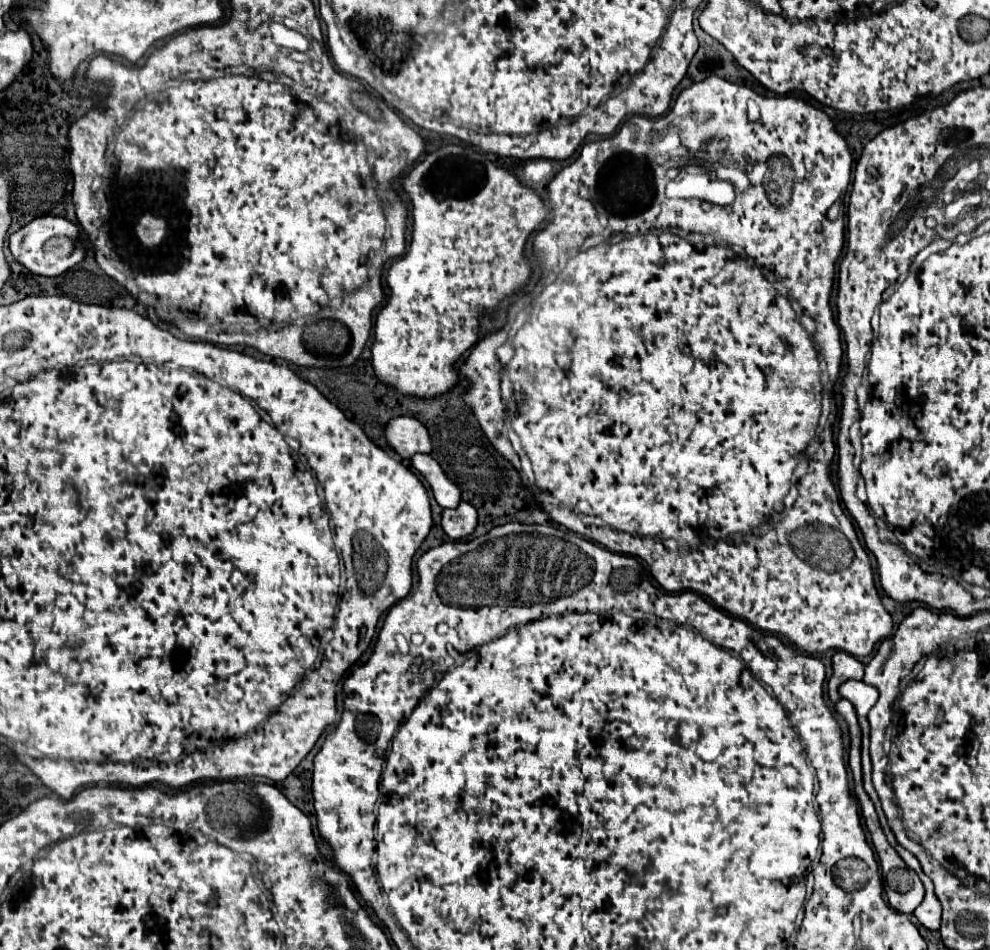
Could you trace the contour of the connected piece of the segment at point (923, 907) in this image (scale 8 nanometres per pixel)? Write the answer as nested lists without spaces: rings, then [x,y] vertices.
[[[920,873],[920,877],[922,877],[922,881],[924,881],[926,895],[924,895],[924,901],[916,907],[914,915],[916,915],[916,919],[918,919],[924,927],[928,927],[928,929],[940,929],[940,903],[938,903],[938,899],[936,899],[936,895],[934,895],[934,889],[932,889],[930,879],[928,879],[924,873]]]

